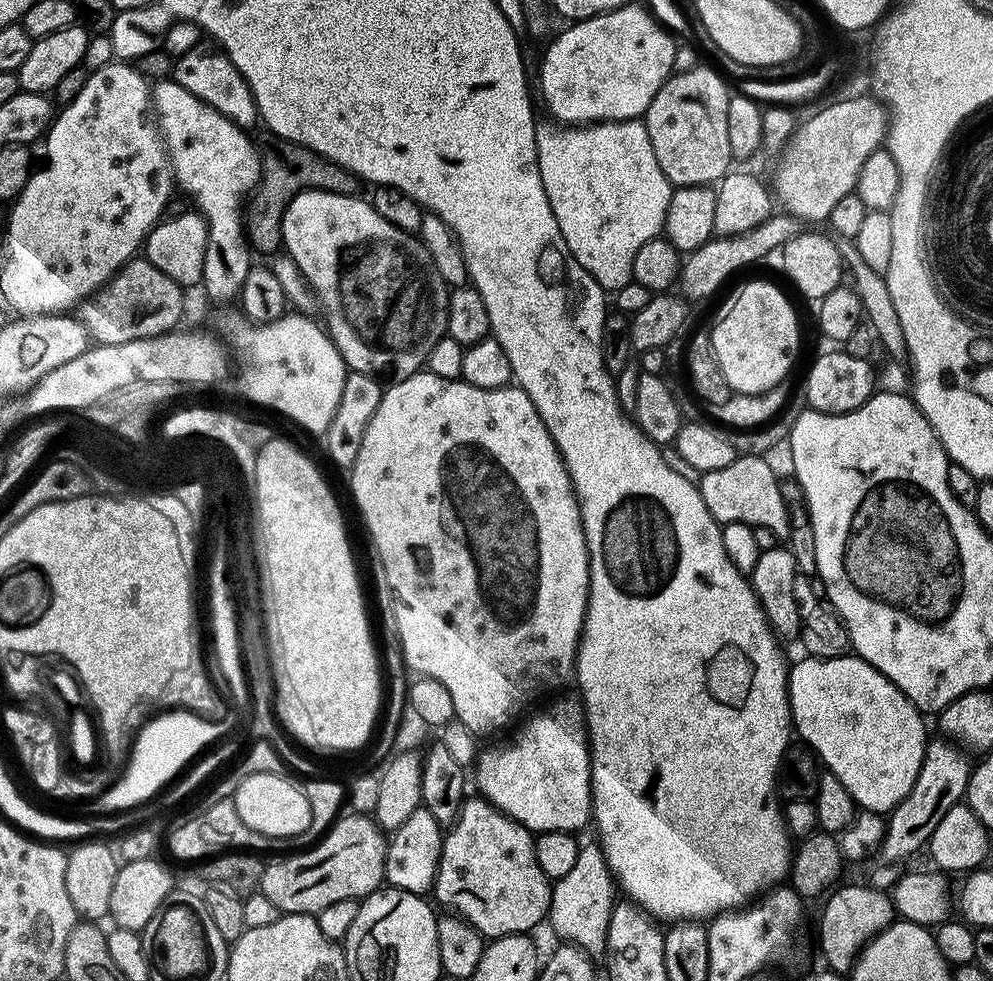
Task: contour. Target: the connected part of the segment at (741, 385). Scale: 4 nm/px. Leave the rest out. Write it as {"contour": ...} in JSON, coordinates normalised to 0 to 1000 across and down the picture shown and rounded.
{"contour":[[[757,285],[745,298],[737,315],[715,334],[723,373],[738,401],[763,402],[791,386],[806,355],[806,330],[790,298],[773,285]]]}

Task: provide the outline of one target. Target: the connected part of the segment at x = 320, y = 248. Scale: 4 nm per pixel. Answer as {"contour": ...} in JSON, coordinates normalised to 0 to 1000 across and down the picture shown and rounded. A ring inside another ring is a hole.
{"contour":[[[313,194],[300,198],[290,207],[282,226],[284,253],[314,293],[321,317],[326,317],[328,337],[351,376],[380,385],[388,383],[396,388],[407,387],[428,372],[425,363],[405,363],[403,375],[391,375],[393,324],[407,302],[409,306],[417,302],[419,294],[423,294],[423,285],[437,284],[432,280],[437,265],[434,255],[421,242],[406,236],[381,213],[363,203],[362,199],[341,200]],[[336,277],[367,283],[363,304],[336,304]],[[383,349],[385,361],[381,361]]]}

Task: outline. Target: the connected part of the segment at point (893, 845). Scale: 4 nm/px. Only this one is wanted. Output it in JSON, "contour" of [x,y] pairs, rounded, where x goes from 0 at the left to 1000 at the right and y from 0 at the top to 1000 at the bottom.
{"contour":[[[954,752],[936,753],[931,761],[928,781],[924,785],[924,793],[912,813],[904,818],[904,822],[893,829],[890,841],[890,857],[886,859],[885,876],[894,883],[902,883],[913,873],[930,865],[935,855],[941,850],[941,842],[949,838],[949,830],[957,826],[957,822],[968,819],[975,806],[975,795],[979,792],[981,782],[976,768],[962,759]]]}

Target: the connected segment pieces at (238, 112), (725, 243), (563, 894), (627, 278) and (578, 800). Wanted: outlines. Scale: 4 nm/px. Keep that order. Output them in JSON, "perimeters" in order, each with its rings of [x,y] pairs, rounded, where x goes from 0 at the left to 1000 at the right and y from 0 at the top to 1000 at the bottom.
{"perimeters":[[[[200,47],[183,55],[174,64],[172,81],[187,92],[194,94],[203,104],[207,104],[213,110],[219,110],[235,126],[239,126],[247,133],[253,131],[253,126],[259,125],[260,115],[252,88],[248,84],[248,80],[244,80],[244,75],[236,67],[236,63],[232,63],[232,59],[226,56],[225,52],[217,52],[212,53],[207,47]]],[[[778,218],[771,226],[756,232],[754,236],[748,236],[742,241],[722,240],[707,251],[703,251],[703,255],[692,258],[688,262],[683,286],[684,301],[694,307],[709,306],[712,302],[719,301],[728,285],[733,285],[740,277],[745,277],[748,273],[753,273],[756,269],[771,264],[776,257],[784,258],[794,246],[805,241],[811,235],[811,232],[811,225],[802,220]]],[[[589,859],[578,884],[565,897],[556,901],[556,918],[550,938],[551,941],[556,941],[556,946],[565,954],[565,959],[580,963],[593,972],[604,972],[608,968],[614,932],[621,917],[622,905],[603,859]]],[[[648,121],[638,122],[610,122],[607,126],[590,126],[587,128],[565,128],[560,124],[545,125],[540,133],[540,156],[542,157],[542,173],[546,177],[546,190],[550,194],[550,202],[554,206],[554,214],[558,214],[558,222],[562,226],[562,234],[566,234],[566,243],[570,243],[570,251],[578,263],[596,281],[605,294],[613,299],[630,292],[636,285],[638,259],[651,251],[651,247],[662,244],[668,238],[671,214],[675,210],[675,202],[679,189],[673,185],[671,177],[667,177],[667,169],[663,169],[663,161],[659,161],[659,149],[655,149],[655,137],[651,133]]],[[[561,708],[553,722],[545,724],[541,730],[536,730],[524,743],[520,746],[520,751],[513,758],[504,758],[501,762],[491,762],[482,768],[481,774],[478,776],[479,783],[479,799],[483,802],[482,810],[491,819],[497,821],[503,828],[509,828],[515,836],[521,836],[526,842],[530,842],[533,848],[543,850],[546,848],[575,848],[583,849],[583,844],[593,843],[596,836],[596,769],[592,760],[592,738],[588,734],[588,716],[583,708],[576,709]]]]}

